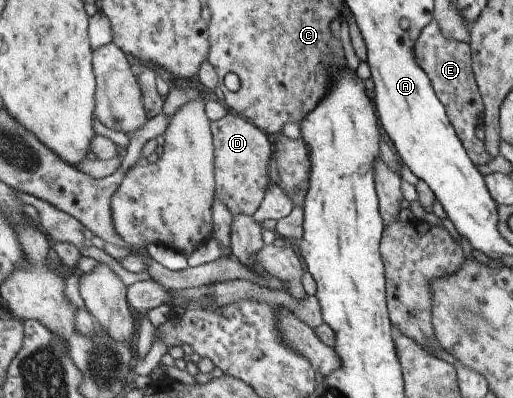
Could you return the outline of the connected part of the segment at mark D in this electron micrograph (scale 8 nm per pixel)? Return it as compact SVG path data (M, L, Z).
M228 112L222 119L211 122L210 131L212 143L214 144L215 197L218 197L228 207L228 211L232 215L252 216L260 207L266 190L273 184L270 176L268 176L268 166L274 152L274 137L256 127L250 120L234 115L234 113Z

